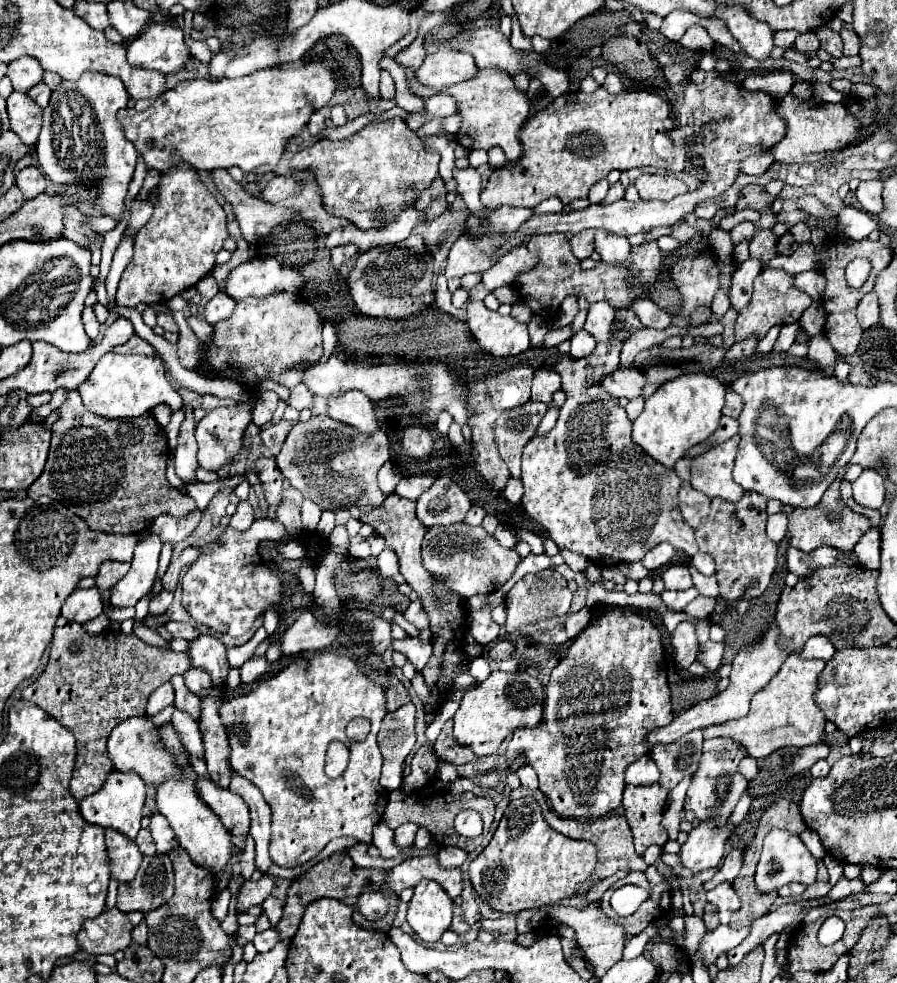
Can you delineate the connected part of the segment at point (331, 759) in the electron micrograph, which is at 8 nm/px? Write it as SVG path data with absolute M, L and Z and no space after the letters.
M333 741L327 749L327 761L325 761L325 773L327 777L337 777L345 769L345 759L337 757L337 741Z

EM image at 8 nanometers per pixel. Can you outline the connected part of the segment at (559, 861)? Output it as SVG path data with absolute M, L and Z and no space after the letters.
M519 797L509 803L503 813L503 819L483 853L471 861L469 879L477 897L499 913L519 913L523 909L541 909L547 905L557 905L561 899L577 895L583 883L591 879L591 873L597 865L597 847L588 841L569 839L553 830L541 815L539 803L529 797Z

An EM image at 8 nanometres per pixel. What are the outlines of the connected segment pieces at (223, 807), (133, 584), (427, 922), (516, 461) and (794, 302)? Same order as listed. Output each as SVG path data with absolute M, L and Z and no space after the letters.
M197 775L195 789L203 803L223 821L231 835L247 835L249 833L249 807L247 803L233 791L217 787L207 775Z
M151 533L137 545L131 561L131 571L113 587L113 607L135 607L135 603L149 591L157 577L157 563L161 553L159 535Z
M423 879L409 901L407 923L425 943L435 943L451 927L453 901L439 883Z
M527 401L521 407L501 413L495 421L493 437L499 447L499 455L507 463L513 479L521 479L521 451L525 443L535 435L545 411L545 403Z
M765 269L755 277L753 297L751 297L749 305L739 313L737 323L735 323L735 341L745 341L749 337L755 337L757 341L761 341L773 325L789 325L789 323L799 321L799 317L813 303L813 299L809 295L797 291L793 287L793 279L795 279L795 275L791 275L783 269Z

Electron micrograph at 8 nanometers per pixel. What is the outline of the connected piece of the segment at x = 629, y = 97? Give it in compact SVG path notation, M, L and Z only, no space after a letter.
M599 87L591 95L583 91L577 91L577 93L569 91L553 99L541 111L537 111L529 119L529 123L521 129L521 135L519 135L521 145L523 145L521 159L517 159L515 163L507 163L491 173L487 187L481 191L481 203L487 209L497 209L501 205L533 209L537 203L541 203L547 197L561 197L561 201L569 205L573 199L587 197L589 187L597 183L599 179L607 177L609 171L613 169L628 172L633 185L637 177L643 173L679 177L679 174L685 170L683 167L689 167L685 165L689 157L689 145L685 141L683 141L683 147L675 145L671 139L673 129L675 129L675 123L669 115L669 105L655 93L629 91L629 89L619 91L619 93L609 93L603 87Z

